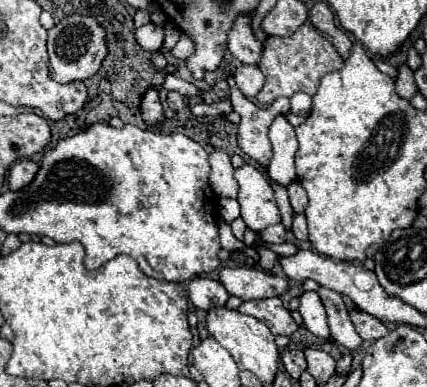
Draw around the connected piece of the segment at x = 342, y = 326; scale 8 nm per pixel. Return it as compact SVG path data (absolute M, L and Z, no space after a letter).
M320 287L318 295L326 307L328 325L330 325L330 333L332 333L334 343L346 347L348 351L356 351L362 345L362 339L356 333L356 329L348 317L348 309L342 301L342 295L332 289L326 289L326 287Z

